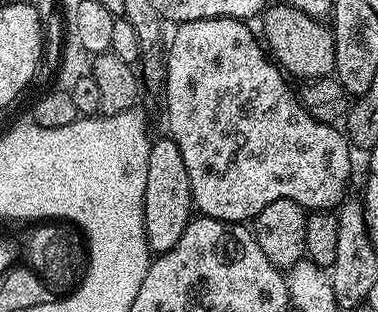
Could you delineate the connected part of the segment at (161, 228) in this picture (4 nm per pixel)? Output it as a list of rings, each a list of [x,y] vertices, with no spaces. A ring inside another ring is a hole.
[[[170,137],[157,140],[147,151],[146,191],[143,200],[143,228],[147,245],[154,254],[167,253],[180,241],[184,229],[193,215],[193,198],[189,175],[180,148]]]

